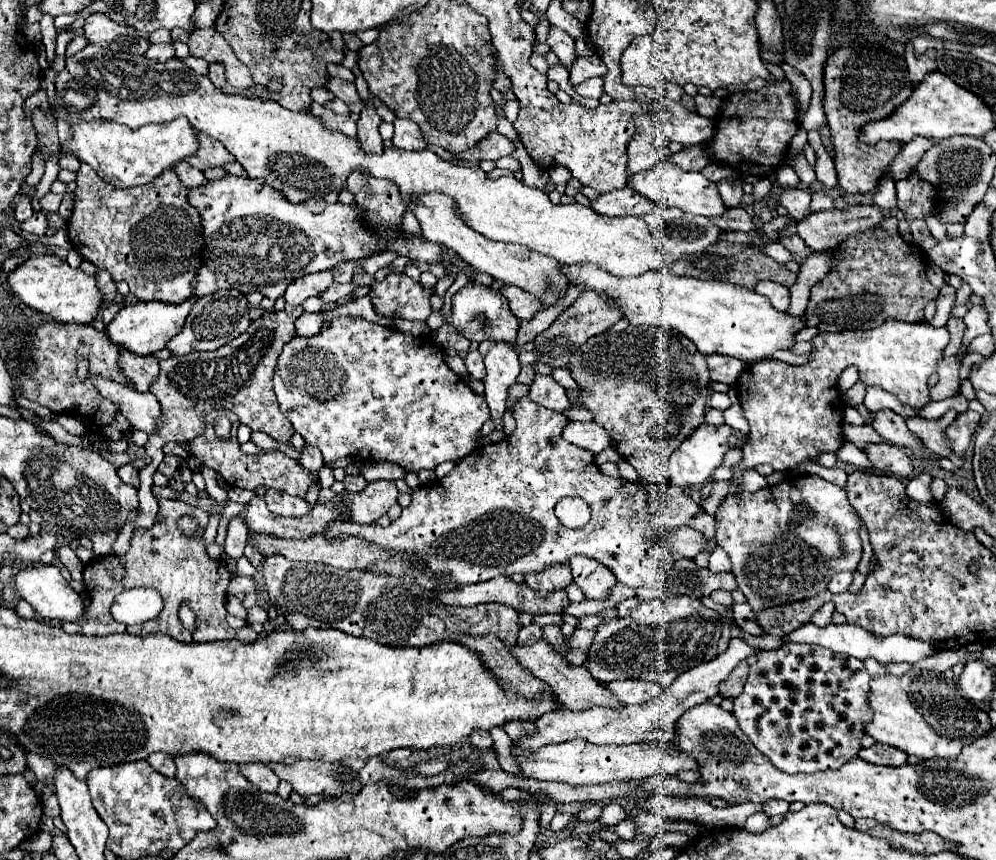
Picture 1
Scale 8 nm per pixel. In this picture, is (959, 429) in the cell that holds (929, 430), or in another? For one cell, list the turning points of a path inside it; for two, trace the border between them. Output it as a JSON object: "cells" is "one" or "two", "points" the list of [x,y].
{"cells":"two","points":[[959,413],[957,419],[951,425],[947,425],[947,428],[944,430],[944,436],[949,449],[955,455],[963,458]]}

